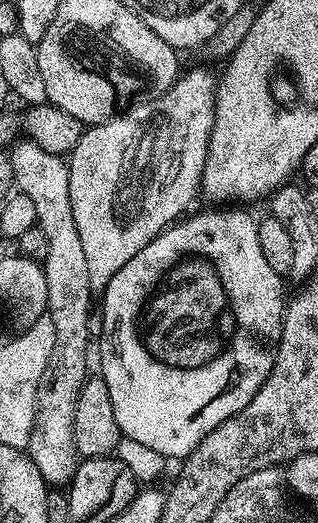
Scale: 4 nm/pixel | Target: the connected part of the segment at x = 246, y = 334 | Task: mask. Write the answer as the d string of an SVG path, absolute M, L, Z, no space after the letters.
M216 207L220 209L208 209L205 213L193 212L183 219L171 224L164 229L114 279L108 281L108 285L102 291L104 297L104 318L100 321L100 369L99 376L103 377L106 388L110 391L110 403L114 403L114 419L118 419L118 427L123 436L135 439L146 447L161 453L164 458L183 459L198 447L198 443L218 423L230 419L262 387L264 380L270 375L276 358L276 348L280 345L280 332L284 326L284 310L286 308L286 296L284 297L284 285L281 274L266 263L262 256L262 246L258 243L258 221L247 213L247 208L228 209L232 207Z

